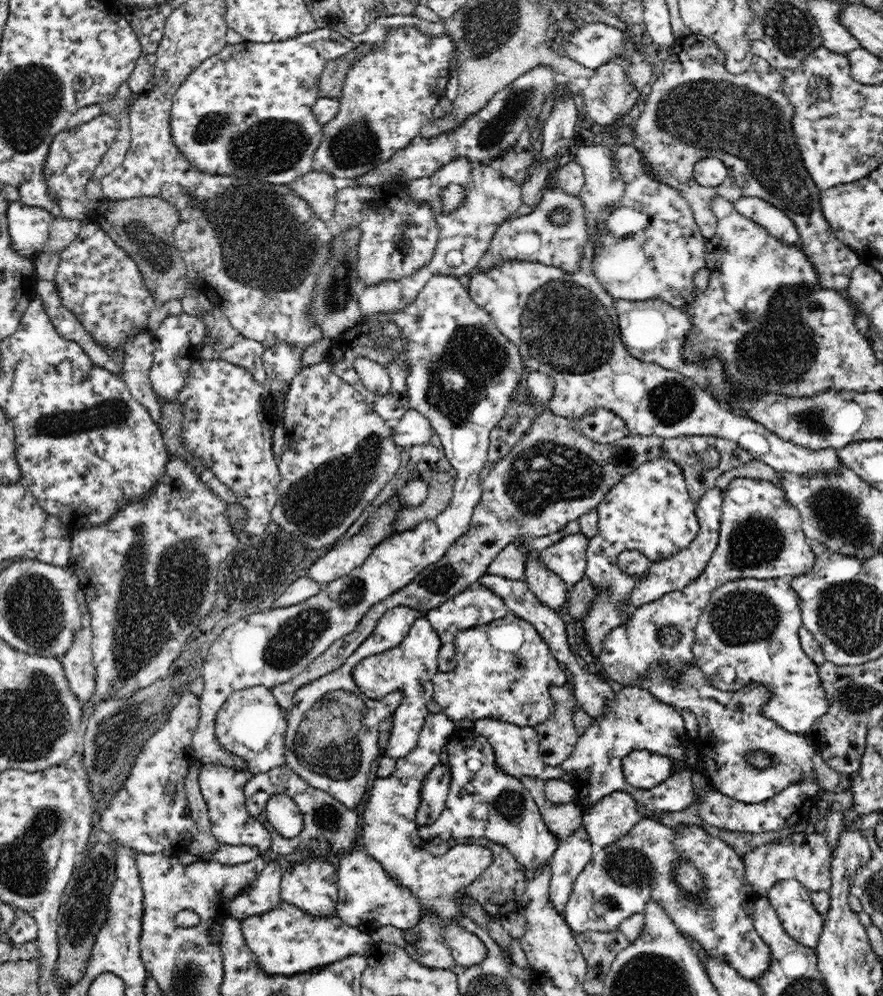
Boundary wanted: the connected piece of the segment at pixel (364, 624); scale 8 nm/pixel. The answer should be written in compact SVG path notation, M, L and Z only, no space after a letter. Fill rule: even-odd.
M548 410L540 411L529 429L530 432L524 434L520 442L504 458L496 461L493 467L483 475L480 482L480 489L482 489L481 500L479 505L473 510L470 526L460 538L454 541L454 544L451 544L444 556L438 562L433 562L424 568L420 575L416 576L408 585L384 598L382 602L377 602L376 605L371 606L356 625L354 632L343 636L339 641L334 641L300 674L297 674L288 682L271 689L278 704L286 711L286 717L289 715L288 711L293 707L293 696L296 690L340 668L344 661L372 634L376 623L383 617L384 612L394 609L395 606L404 605L424 616L427 610L436 608L440 603L446 602L460 591L477 583L482 576L487 574L488 565L506 545L514 543L520 538L543 537L544 535L554 534L554 532L563 529L566 524L577 520L579 516L596 509L600 502L604 500L605 494L617 482L620 482L624 476L628 476L633 470L636 470L640 464L644 464L648 460L654 460L654 458L663 458L664 460L675 462L683 470L689 495L692 497L694 504L697 504L699 498L707 490L715 488L714 482L718 476L753 459L746 449L718 437L680 436L679 438L662 439L655 435L644 437L634 435L610 444L600 444L592 442L590 438L577 432L570 425L570 421L567 418L555 415ZM711 447L714 447L720 453L720 462L714 468L708 469L706 467L704 469L704 466L700 465L700 454Z

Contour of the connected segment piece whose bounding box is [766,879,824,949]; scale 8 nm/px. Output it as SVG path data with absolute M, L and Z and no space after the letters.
M786 879L776 882L766 897L788 936L815 949L824 928L824 918L814 908L810 891L797 880Z

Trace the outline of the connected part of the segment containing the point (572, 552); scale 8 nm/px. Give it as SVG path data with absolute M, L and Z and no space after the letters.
M584 533L571 534L541 550L538 559L571 587L586 576L588 543Z

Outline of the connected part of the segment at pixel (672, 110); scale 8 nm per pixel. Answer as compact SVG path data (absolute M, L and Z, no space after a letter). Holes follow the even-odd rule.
M696 33L675 39L672 45L670 56L664 61L661 69L661 75L651 86L651 91L645 95L644 110L635 122L636 137L640 137L642 141L642 148L638 148L638 151L644 155L644 165L650 169L654 177L662 179L664 183L678 189L684 195L692 209L695 223L707 240L716 234L718 227L716 215L710 208L710 197L719 195L728 202L736 202L740 197L753 196L771 202L795 222L799 232L799 244L808 255L808 261L814 265L820 285L826 289L844 292L849 285L852 271L861 260L848 245L836 238L822 212L820 189L806 170L796 143L796 135L792 133L794 109L782 91L783 71L754 55L748 70L742 74L729 74L723 65L724 54L715 42ZM706 56L715 58L715 61L706 61ZM703 158L717 158L726 165L727 176L720 186L707 188L698 184L691 176L694 165ZM736 174L741 174L747 180L743 187L732 183L732 178Z

